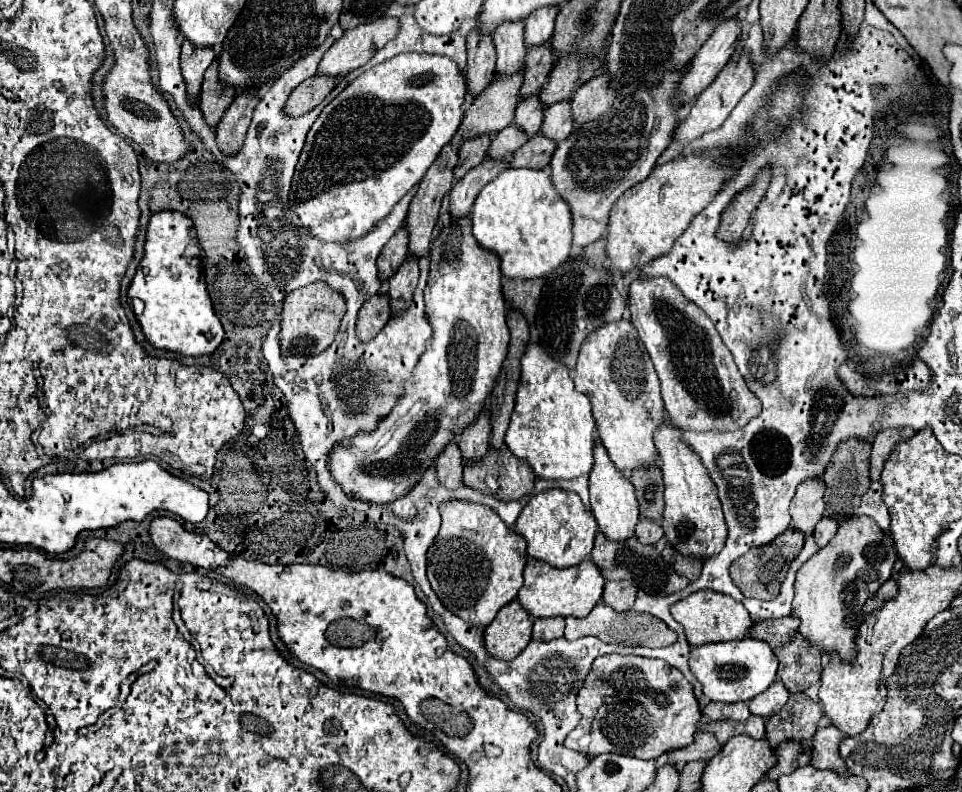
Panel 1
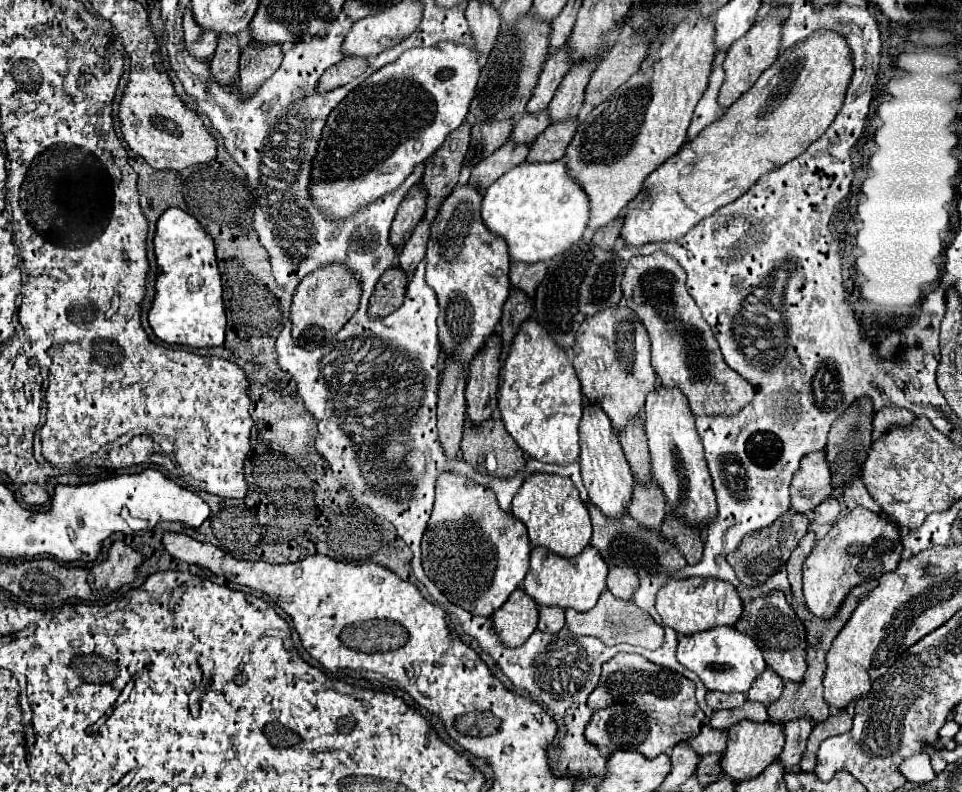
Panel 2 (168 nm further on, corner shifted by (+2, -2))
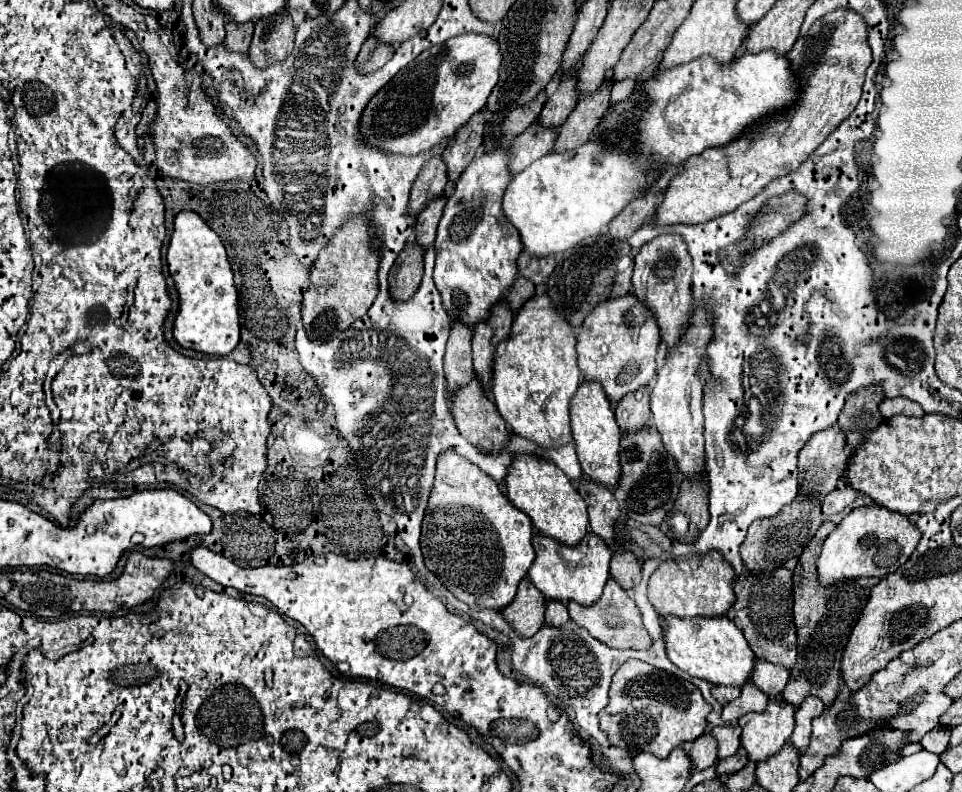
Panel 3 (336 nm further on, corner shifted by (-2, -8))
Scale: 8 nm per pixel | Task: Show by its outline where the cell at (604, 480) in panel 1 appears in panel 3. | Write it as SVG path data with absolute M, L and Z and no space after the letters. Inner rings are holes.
M596 381L580 383L576 397L572 397L572 403L570 403L570 419L572 419L572 435L574 435L582 473L588 475L592 481L598 481L614 489L614 483L618 481L618 475L620 475L620 459L618 459L620 427L614 419L614 407L604 395L604 389L600 387L600 383Z

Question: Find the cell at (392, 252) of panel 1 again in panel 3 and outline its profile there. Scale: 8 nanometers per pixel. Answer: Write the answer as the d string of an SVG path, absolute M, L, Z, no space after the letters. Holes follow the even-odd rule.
M432 157L420 169L420 175L410 193L410 213L418 215L424 205L444 193L444 185L448 181L446 163L440 157Z

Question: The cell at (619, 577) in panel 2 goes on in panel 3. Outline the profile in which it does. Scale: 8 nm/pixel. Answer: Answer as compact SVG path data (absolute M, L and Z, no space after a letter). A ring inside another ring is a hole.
M618 551L614 553L610 561L610 575L624 587L632 589L636 583L640 583L640 563L636 555L630 551Z

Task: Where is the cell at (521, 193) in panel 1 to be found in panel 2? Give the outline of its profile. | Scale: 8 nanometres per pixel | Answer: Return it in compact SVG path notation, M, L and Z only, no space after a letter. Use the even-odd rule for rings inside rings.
M564 161L522 163L484 191L482 219L490 233L506 241L512 261L550 261L582 237L588 221L588 199L580 185L566 175Z

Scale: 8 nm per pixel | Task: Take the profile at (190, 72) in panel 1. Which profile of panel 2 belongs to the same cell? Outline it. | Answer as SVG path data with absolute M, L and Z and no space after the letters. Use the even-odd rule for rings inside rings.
M190 9L184 11L184 47L188 53L192 53L192 57L200 59L200 61L210 61L210 57L214 55L218 43L218 35L212 31L204 31L196 25L196 21L192 19Z

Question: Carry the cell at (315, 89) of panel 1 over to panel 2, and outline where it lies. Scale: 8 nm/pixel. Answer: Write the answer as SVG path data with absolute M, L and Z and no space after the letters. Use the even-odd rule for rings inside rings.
M358 57L342 59L338 65L324 71L324 75L320 77L320 85L316 85L316 93L326 93L326 91L332 91L336 87L350 83L360 73L364 73L366 67L368 67L366 59L358 59Z

